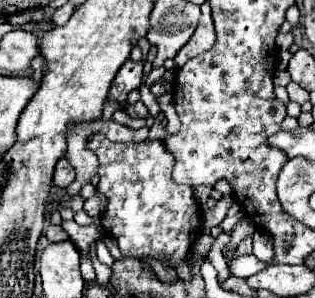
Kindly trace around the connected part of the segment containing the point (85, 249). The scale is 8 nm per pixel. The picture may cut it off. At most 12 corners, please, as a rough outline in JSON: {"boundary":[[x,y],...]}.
{"boundary":[[63,221],[61,227],[81,253],[91,255],[91,243],[101,237],[97,225]]}

